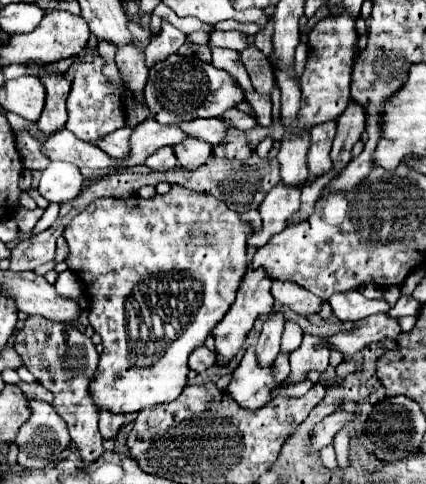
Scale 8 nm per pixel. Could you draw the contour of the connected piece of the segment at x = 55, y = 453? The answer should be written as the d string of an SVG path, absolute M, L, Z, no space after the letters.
M31 400L31 418L19 428L19 464L23 468L45 468L59 460L59 454L71 444L65 420L49 402Z

